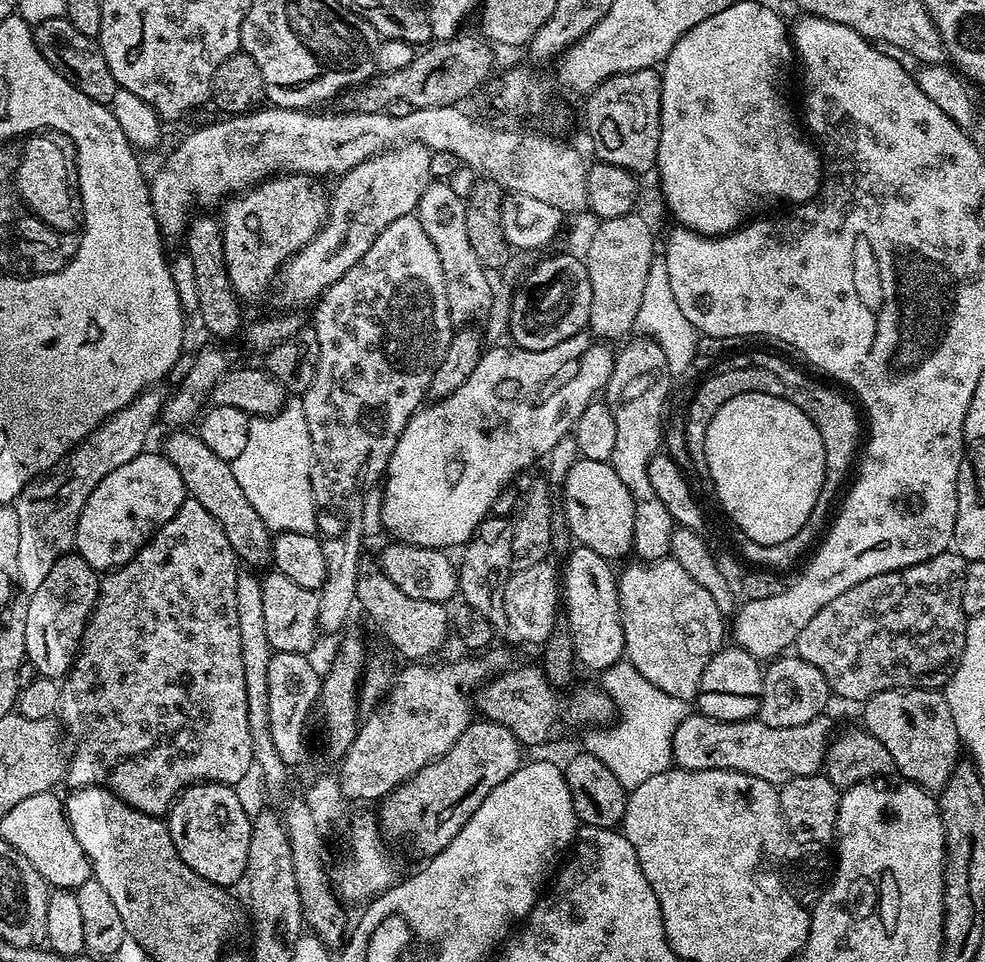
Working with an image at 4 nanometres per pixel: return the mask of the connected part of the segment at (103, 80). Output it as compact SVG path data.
M64 16L50 18L35 25L32 37L42 58L46 58L46 62L50 62L50 66L54 66L54 70L58 70L58 74L66 78L66 82L82 90L86 98L99 104L111 105L118 85L114 74L110 74L110 66L106 66L106 58L102 54L97 37L82 34L82 30L78 30Z

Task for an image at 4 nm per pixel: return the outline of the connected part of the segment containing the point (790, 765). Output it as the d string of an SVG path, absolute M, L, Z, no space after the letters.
M690 714L678 722L678 730L674 730L672 759L678 768L734 770L779 786L795 776L815 776L823 769L824 756L833 735L832 724L826 717L821 714L810 722L802 722L802 726L775 728L766 726L758 718L715 720Z

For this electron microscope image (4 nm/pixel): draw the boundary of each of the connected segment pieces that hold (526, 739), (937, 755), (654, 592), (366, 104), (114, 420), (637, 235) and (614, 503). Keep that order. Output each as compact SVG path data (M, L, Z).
M532 664L526 665L525 668L515 668L515 666L512 666L487 681L479 689L474 704L483 719L493 720L502 726L506 726L506 730L510 730L510 734L514 734L514 738L522 746L544 744L551 738L552 731L560 724L560 696L556 692L559 692L557 685L548 681L543 667L536 665L535 668Z
M895 688L882 690L869 700L863 701L863 727L868 729L886 750L890 750L890 758L897 773L901 772L903 779L909 784L917 784L933 794L939 794L950 782L950 774L954 774L956 765L962 756L962 745L958 726L954 726L954 717L950 714L950 706L946 702L943 691L930 688Z
M671 558L632 562L618 576L618 606L627 663L632 664L634 670L646 678L646 682L651 682L653 686L658 686L658 690L670 694L670 698L695 701L700 693L702 670L706 670L710 658L720 651L726 640L726 620L718 606L714 606L710 590L702 590L702 586L698 586L698 582L694 582L694 578L690 578L690 574L686 574L686 570L682 570L682 566L678 566L678 562Z
M457 35L455 40L436 40L417 51L410 66L393 72L377 71L365 84L345 88L335 97L334 104L341 112L383 112L399 99L414 108L459 105L492 72L493 45L487 39Z
M164 386L145 388L134 402L103 420L81 444L77 444L58 470L33 480L21 490L14 501L18 514L18 580L21 593L30 594L38 590L46 574L50 574L54 562L73 551L78 518L90 494L94 494L94 486L98 486L110 470L126 466L126 462L145 451L147 444L144 443L156 420L158 424L161 419L164 402L169 395L169 389L164 389Z
M633 210L618 218L600 220L588 240L586 263L592 291L588 328L593 337L604 342L623 341L629 335L627 332L635 329L646 274L650 274L652 257L658 248L652 241L651 226L638 213Z
M583 458L577 460L562 485L564 491L564 513L562 519L568 526L571 539L581 548L594 550L609 562L632 552L634 538L634 498L614 474L611 463L603 464Z

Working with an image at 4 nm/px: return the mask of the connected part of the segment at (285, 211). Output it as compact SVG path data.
M277 174L239 193L223 205L222 231L224 233L224 265L232 283L232 289L241 301L256 300L268 287L273 287L288 259L306 242L310 242L324 225L328 216L329 193L319 179L303 174Z

